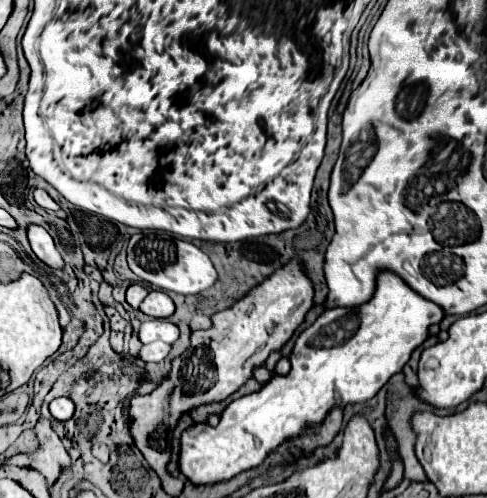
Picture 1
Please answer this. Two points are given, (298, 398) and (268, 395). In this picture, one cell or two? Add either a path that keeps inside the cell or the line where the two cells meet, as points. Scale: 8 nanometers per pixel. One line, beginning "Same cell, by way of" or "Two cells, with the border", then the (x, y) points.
Same cell, by way of (282, 391)

